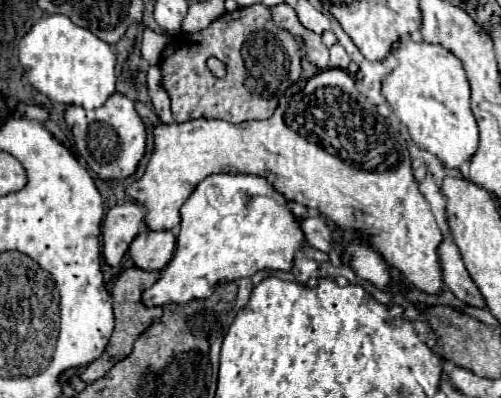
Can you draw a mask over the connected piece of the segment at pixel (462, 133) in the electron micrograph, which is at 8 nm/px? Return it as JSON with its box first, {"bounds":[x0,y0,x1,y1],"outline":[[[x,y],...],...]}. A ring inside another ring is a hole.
{"bounds":[381,38,479,168],"outline":[[[403,38],[393,44],[397,66],[383,78],[381,94],[407,126],[419,148],[433,152],[447,168],[459,168],[477,150],[479,130],[469,108],[469,82],[461,60],[441,44]]]}

